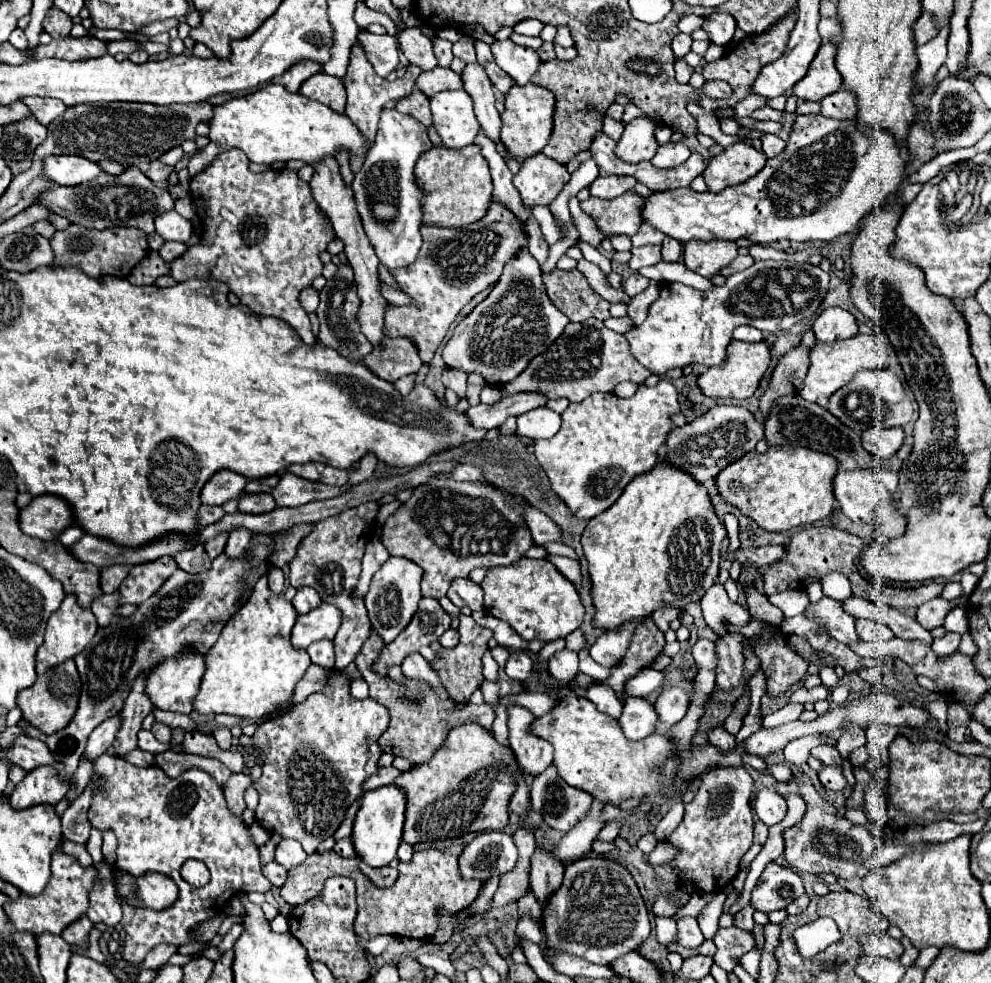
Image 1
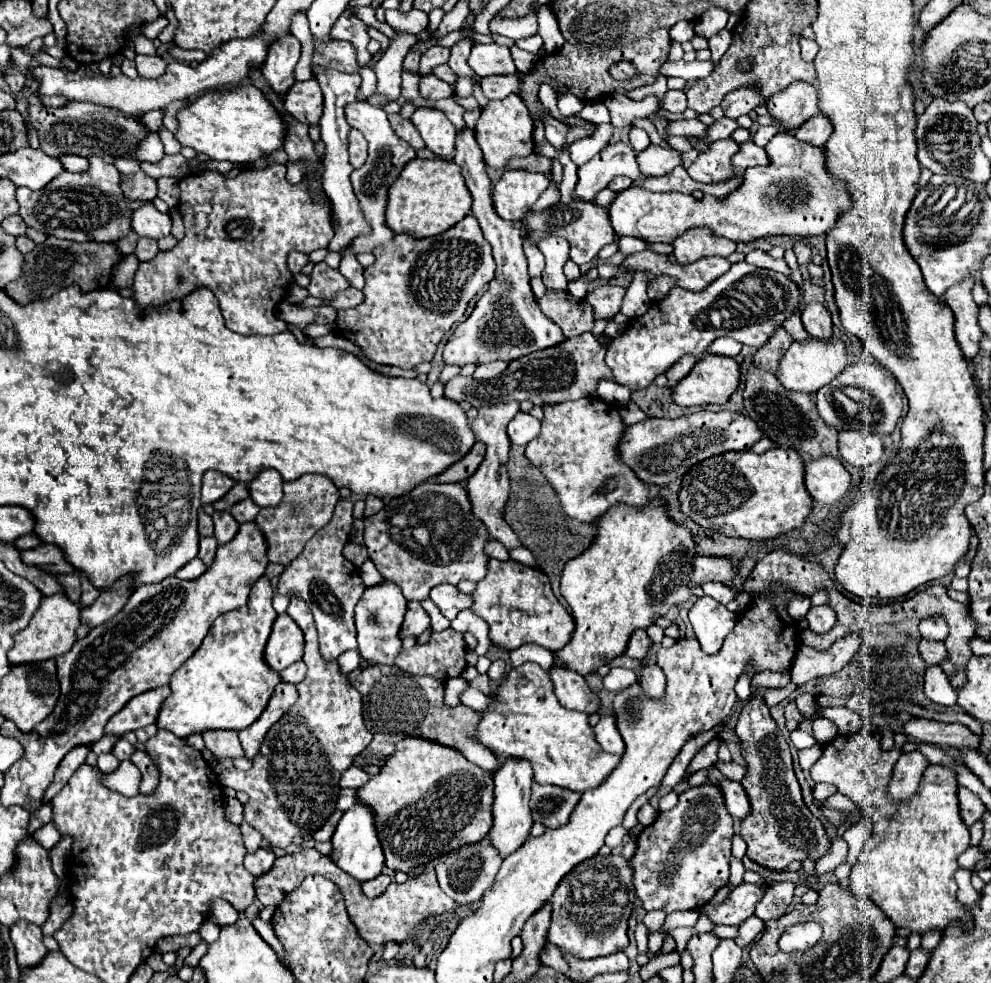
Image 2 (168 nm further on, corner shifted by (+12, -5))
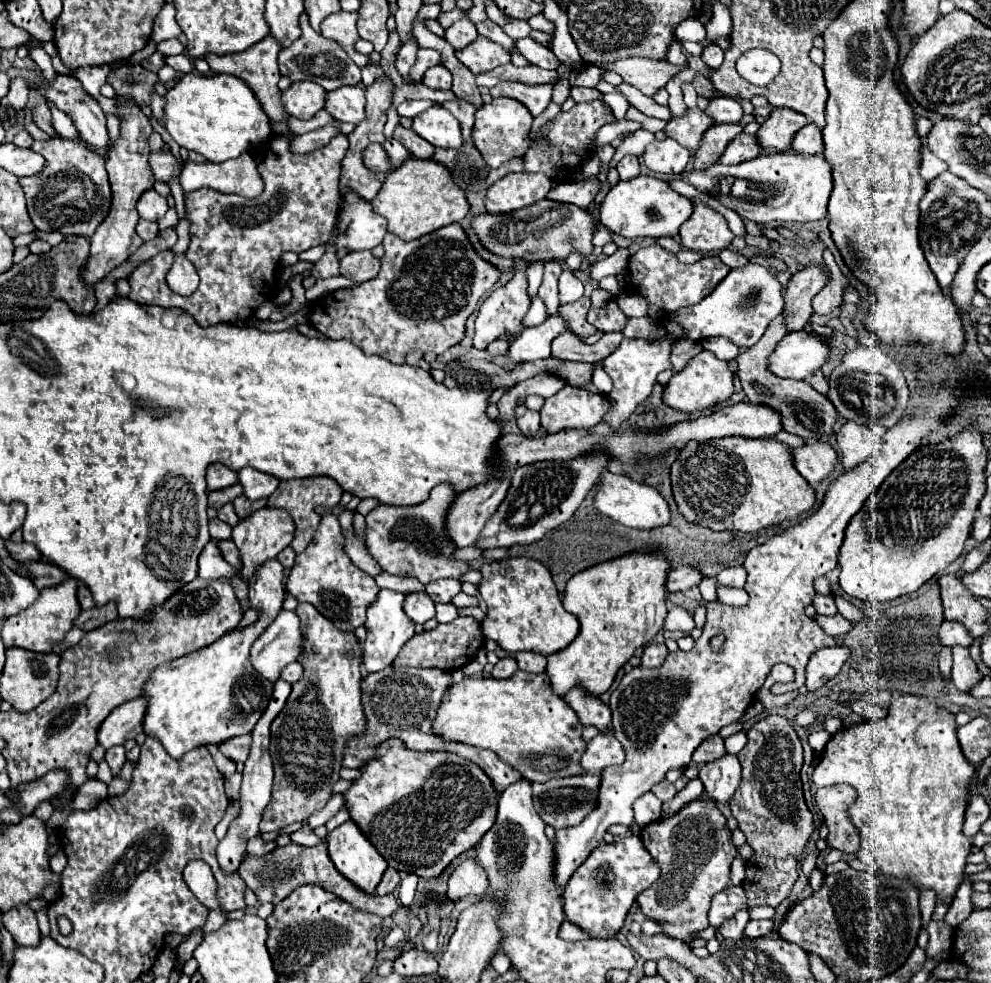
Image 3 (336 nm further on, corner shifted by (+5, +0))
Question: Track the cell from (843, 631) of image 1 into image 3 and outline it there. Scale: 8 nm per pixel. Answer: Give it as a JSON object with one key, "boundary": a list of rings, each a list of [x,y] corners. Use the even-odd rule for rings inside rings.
{"boundary":[[[815,595],[813,607],[815,607],[815,611],[817,611],[819,615],[835,615],[835,613],[837,613],[833,595]]]}

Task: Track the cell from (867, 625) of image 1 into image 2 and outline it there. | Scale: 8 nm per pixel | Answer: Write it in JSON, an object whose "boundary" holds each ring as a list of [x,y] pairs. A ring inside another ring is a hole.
{"boundary":[[[850,634],[840,638],[824,652],[814,650],[810,646],[802,646],[796,654],[796,666],[792,666],[792,682],[804,686],[814,678],[830,676],[842,670],[850,662],[854,652],[860,648],[860,644],[862,644],[862,636]]]}

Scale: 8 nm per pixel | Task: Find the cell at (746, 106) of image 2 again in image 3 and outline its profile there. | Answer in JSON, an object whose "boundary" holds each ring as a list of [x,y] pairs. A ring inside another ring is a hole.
{"boundary":[[[723,97],[723,99],[715,99],[709,103],[709,107],[705,109],[717,123],[739,123],[743,117],[743,107],[739,101],[731,99],[731,97]]]}

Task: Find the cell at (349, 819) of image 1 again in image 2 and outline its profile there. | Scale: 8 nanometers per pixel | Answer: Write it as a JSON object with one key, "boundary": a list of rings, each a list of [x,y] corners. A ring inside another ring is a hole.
{"boundary":[[[336,810],[334,814],[328,818],[328,824],[324,824],[324,828],[318,828],[318,830],[314,832],[314,840],[316,840],[316,842],[328,842],[328,840],[332,838],[334,828],[336,828],[336,824],[338,824],[338,820],[342,818],[343,814],[343,811]]]}

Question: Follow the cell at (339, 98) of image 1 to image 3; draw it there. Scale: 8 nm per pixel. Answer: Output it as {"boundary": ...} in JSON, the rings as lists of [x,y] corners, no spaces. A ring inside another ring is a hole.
{"boundary":[[[295,81],[287,91],[283,91],[283,105],[287,105],[289,115],[297,119],[311,119],[325,105],[327,91],[311,81]]]}

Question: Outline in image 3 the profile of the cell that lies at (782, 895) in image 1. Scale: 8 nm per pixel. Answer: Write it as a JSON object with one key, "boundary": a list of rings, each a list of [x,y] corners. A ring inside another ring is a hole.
{"boundary":[[[727,887],[713,897],[711,909],[709,909],[709,923],[713,927],[719,927],[721,923],[731,919],[741,909],[749,909],[745,889],[743,887]]]}

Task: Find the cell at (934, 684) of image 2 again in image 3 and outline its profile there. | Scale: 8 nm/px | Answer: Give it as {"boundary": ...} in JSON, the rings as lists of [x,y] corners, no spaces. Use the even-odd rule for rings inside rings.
{"boundary":[[[943,647],[939,653],[939,671],[941,671],[943,681],[949,683],[951,681],[951,651],[949,651],[949,647]]]}

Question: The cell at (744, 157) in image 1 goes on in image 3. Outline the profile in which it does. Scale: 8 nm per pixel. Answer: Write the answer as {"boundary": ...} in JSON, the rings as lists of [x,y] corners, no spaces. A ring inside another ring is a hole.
{"boundary":[[[727,123],[727,125],[715,125],[711,127],[711,131],[707,131],[707,135],[703,135],[703,143],[699,147],[699,151],[695,153],[695,169],[703,171],[711,165],[715,165],[719,161],[719,157],[723,155],[723,151],[727,149],[727,145],[743,131],[743,127],[739,123]]]}

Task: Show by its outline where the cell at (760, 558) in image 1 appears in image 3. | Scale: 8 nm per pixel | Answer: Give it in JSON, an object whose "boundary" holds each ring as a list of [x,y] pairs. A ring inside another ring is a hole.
{"boundary":[[[679,565],[671,569],[669,579],[667,579],[667,589],[669,591],[687,591],[691,587],[697,587],[703,579],[703,573],[697,571],[693,565]]]}

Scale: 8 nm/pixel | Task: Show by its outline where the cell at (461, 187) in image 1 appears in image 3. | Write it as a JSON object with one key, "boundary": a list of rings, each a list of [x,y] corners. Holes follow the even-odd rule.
{"boundary":[[[409,157],[401,167],[391,171],[379,195],[371,201],[373,209],[383,215],[389,223],[389,231],[401,239],[419,239],[427,233],[433,233],[445,225],[463,221],[469,213],[469,201],[465,191],[453,181],[451,171],[433,159],[415,159]]]}

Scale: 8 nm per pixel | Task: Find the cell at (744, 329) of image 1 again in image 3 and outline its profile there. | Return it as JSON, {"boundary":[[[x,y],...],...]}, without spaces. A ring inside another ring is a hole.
{"boundary":[[[711,337],[711,339],[703,341],[701,345],[705,351],[711,351],[717,359],[723,359],[723,361],[735,359],[739,355],[739,347],[729,343],[725,337]]]}

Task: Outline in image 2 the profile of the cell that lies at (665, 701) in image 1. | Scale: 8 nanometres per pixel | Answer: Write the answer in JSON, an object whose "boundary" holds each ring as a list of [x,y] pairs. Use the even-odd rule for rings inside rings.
{"boundary":[[[648,660],[648,662],[642,666],[640,684],[642,684],[642,688],[646,690],[648,696],[652,696],[652,698],[662,698],[662,696],[664,696],[666,678],[664,678],[664,672],[660,670],[660,666],[658,666],[654,660]]]}

